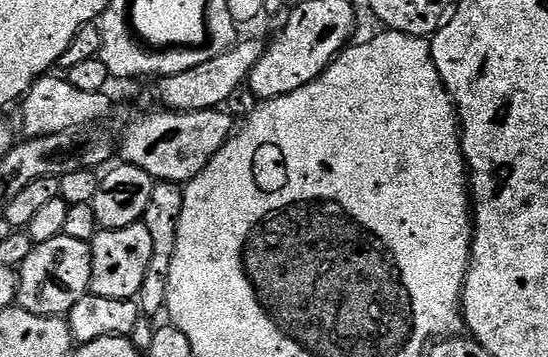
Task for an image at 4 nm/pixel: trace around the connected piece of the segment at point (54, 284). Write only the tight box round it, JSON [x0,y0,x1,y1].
[16,233,91,318]

